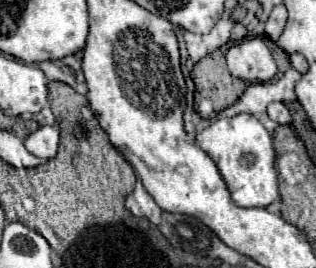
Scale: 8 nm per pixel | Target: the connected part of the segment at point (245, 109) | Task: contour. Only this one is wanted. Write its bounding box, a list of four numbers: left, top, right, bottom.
[218,69,300,133]

